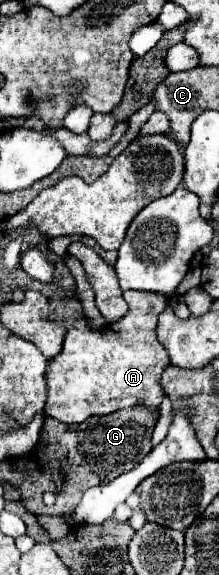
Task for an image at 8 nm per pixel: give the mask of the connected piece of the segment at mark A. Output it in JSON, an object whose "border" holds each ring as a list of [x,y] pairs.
{"border":[[[127,290],[123,297],[130,307],[126,317],[102,331],[88,327],[76,299],[50,299],[52,321],[62,321],[68,333],[62,353],[48,361],[46,415],[68,425],[78,425],[92,415],[108,415],[128,405],[144,403],[158,407],[162,403],[164,391],[160,387],[160,375],[170,365],[170,359],[156,339],[156,323],[160,311],[168,305],[168,295]]]}

